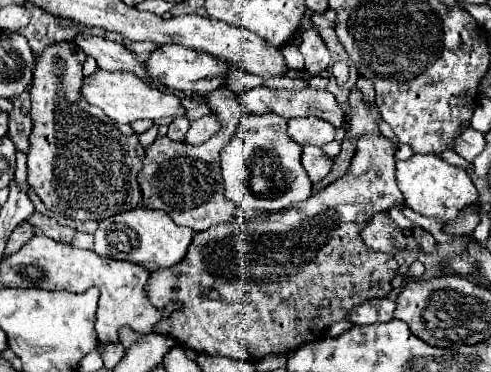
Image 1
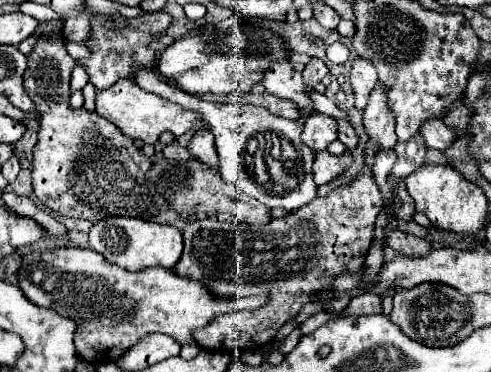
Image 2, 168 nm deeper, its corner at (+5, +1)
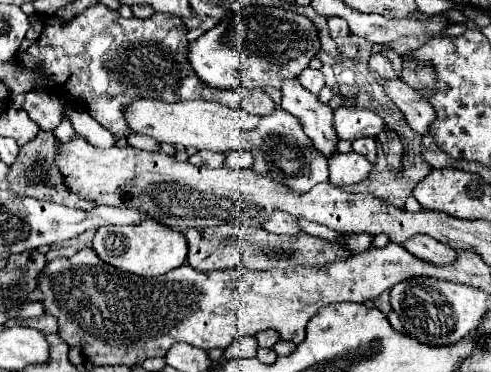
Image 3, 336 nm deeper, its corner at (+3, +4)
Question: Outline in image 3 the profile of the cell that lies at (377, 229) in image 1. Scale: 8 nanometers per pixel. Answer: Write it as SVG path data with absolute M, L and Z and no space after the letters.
M413 236L411 240L407 240L403 244L403 248L409 250L411 254L415 254L417 258L421 258L429 264L435 264L435 266L451 264L457 256L457 252L453 248L447 248L447 244L439 244L431 236Z

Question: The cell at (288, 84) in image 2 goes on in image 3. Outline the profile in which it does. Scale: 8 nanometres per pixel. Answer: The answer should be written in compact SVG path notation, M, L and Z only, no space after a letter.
M297 78L285 80L281 92L281 108L291 112L303 126L303 132L313 142L313 146L325 158L331 158L337 152L339 142L333 128L333 110L327 104L321 104L317 94L307 92Z

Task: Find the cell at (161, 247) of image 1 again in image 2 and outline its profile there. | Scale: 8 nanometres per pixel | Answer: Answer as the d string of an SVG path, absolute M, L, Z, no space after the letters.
M109 217L95 223L89 231L91 249L105 255L107 261L125 267L129 271L139 271L145 267L163 267L173 269L183 251L181 231L173 225L161 225L137 217Z

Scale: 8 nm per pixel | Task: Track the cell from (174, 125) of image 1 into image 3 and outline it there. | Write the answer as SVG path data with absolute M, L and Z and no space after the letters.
M207 150L200 151L188 158L188 162L193 165L209 166L209 168L221 168L223 160L225 160L225 154Z

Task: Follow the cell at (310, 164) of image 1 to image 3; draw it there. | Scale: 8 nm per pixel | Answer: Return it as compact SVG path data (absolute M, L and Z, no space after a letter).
M357 152L335 154L329 160L329 172L331 172L329 182L335 186L357 184L357 182L363 182L365 178L369 178L371 170L373 170L373 164Z

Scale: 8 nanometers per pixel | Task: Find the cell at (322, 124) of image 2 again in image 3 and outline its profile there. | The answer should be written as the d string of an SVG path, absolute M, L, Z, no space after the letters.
M337 108L335 130L341 140L357 140L359 136L376 138L383 130L383 120L367 108Z

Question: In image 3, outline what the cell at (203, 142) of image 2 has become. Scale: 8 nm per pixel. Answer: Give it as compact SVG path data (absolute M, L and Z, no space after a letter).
M233 152L233 154L227 154L227 160L225 160L225 166L229 168L251 168L251 164L253 164L251 152Z

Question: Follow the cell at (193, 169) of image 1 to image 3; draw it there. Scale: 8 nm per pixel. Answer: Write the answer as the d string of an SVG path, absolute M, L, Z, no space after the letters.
M273 212L271 218L263 224L263 228L267 232L273 232L273 234L287 234L287 236L301 234L301 226L287 212Z

